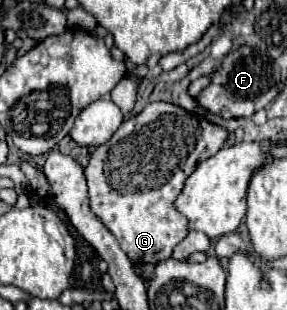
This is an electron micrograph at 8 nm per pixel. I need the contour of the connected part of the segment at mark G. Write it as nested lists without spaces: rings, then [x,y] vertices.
[[[150,103],[136,117],[124,121],[118,131],[102,145],[98,145],[84,169],[88,181],[90,209],[118,239],[120,249],[130,257],[132,263],[158,263],[172,255],[172,249],[188,235],[188,221],[174,209],[174,199],[184,187],[186,177],[196,169],[208,147],[220,149],[226,139],[226,131],[208,123],[206,119],[186,113],[182,107],[172,103]]]

